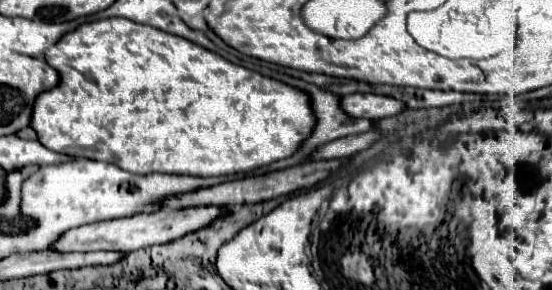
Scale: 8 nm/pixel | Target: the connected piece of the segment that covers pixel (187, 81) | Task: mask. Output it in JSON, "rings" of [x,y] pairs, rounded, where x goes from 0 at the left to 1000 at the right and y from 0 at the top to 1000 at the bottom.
{"rings":[[[201,59],[201,66],[183,66],[183,72],[165,72],[150,79],[114,134],[107,134],[89,176],[82,176],[82,210],[107,245],[111,286],[100,307],[89,307],[74,321],[63,348],[60,369],[60,417],[56,438],[71,459],[71,486],[89,507],[92,521],[118,528],[118,534],[136,534],[136,541],[158,541],[158,548],[176,548],[190,562],[208,562],[212,576],[234,590],[234,597],[324,597],[324,603],[357,603],[357,610],[397,610],[397,603],[422,603],[422,597],[447,597],[469,576],[480,576],[487,562],[509,555],[516,541],[527,541],[538,507],[563,466],[567,431],[571,431],[571,383],[560,328],[553,314],[513,293],[505,279],[495,279],[487,266],[473,266],[462,245],[451,245],[437,224],[426,224],[400,190],[364,169],[364,155],[350,155],[339,134],[306,121],[299,107],[284,107],[281,93],[255,86],[234,66],[219,59]]]}

